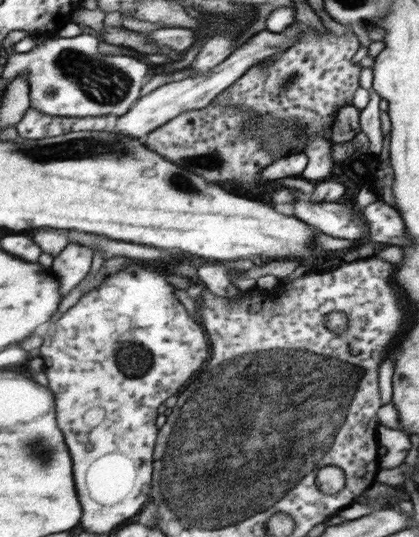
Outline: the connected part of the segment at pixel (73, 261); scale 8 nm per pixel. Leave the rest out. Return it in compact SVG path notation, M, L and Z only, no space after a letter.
M69 244L59 258L55 258L55 274L61 280L61 296L63 299L71 294L73 288L77 288L87 274L91 272L91 264L95 258L95 252L91 248Z

